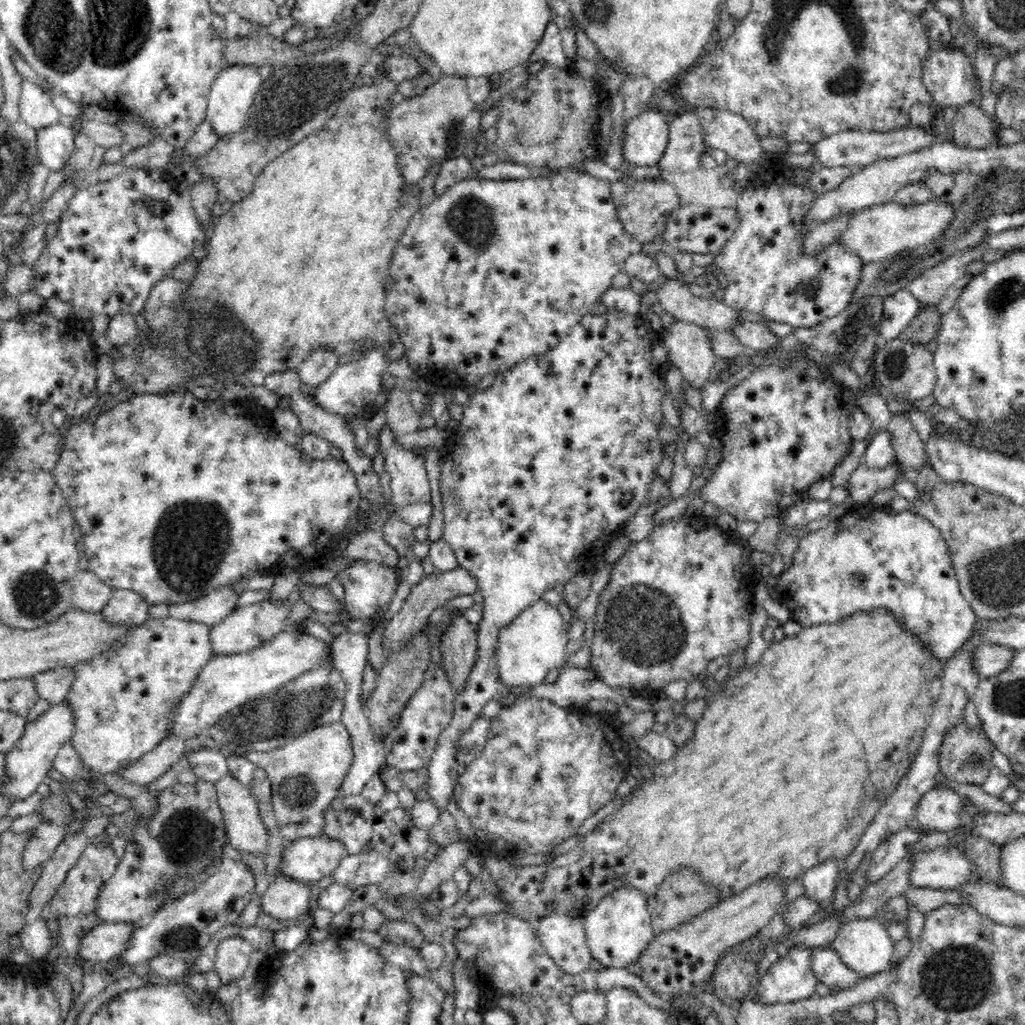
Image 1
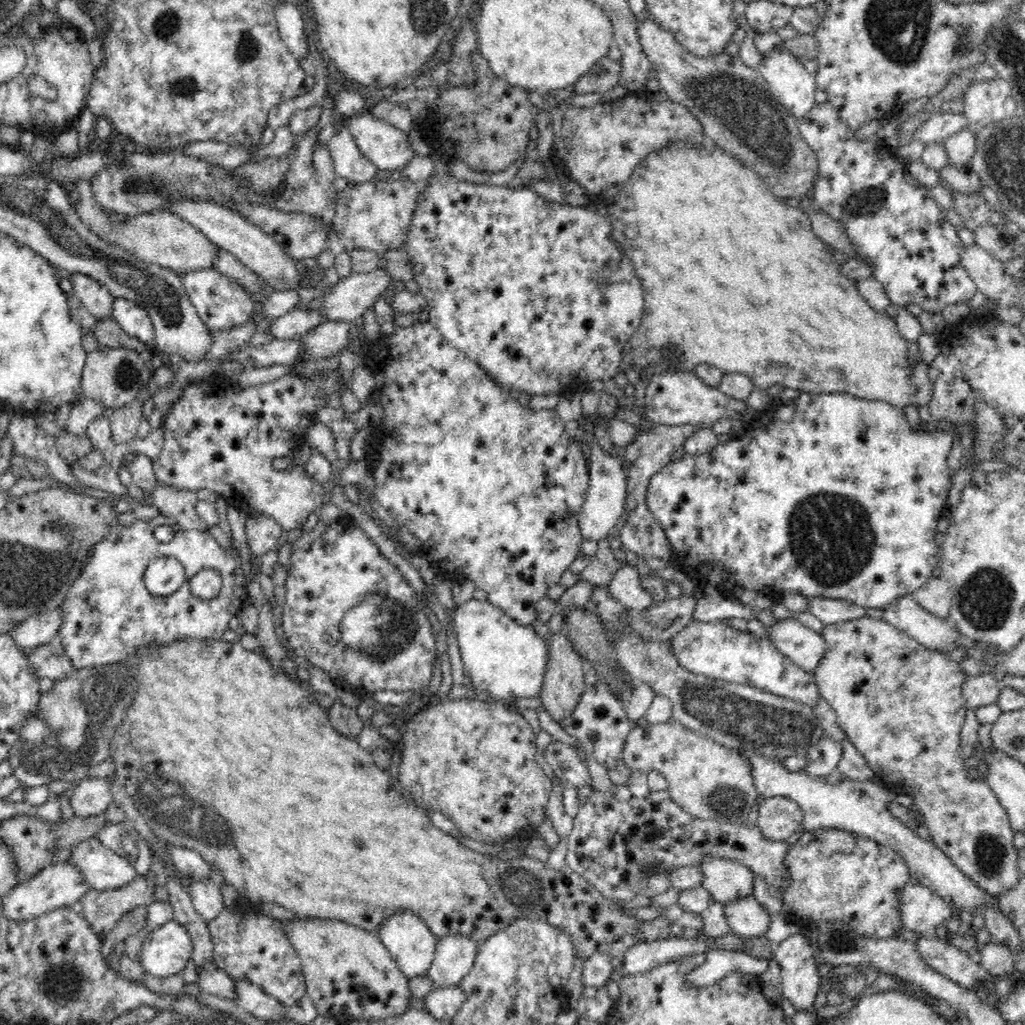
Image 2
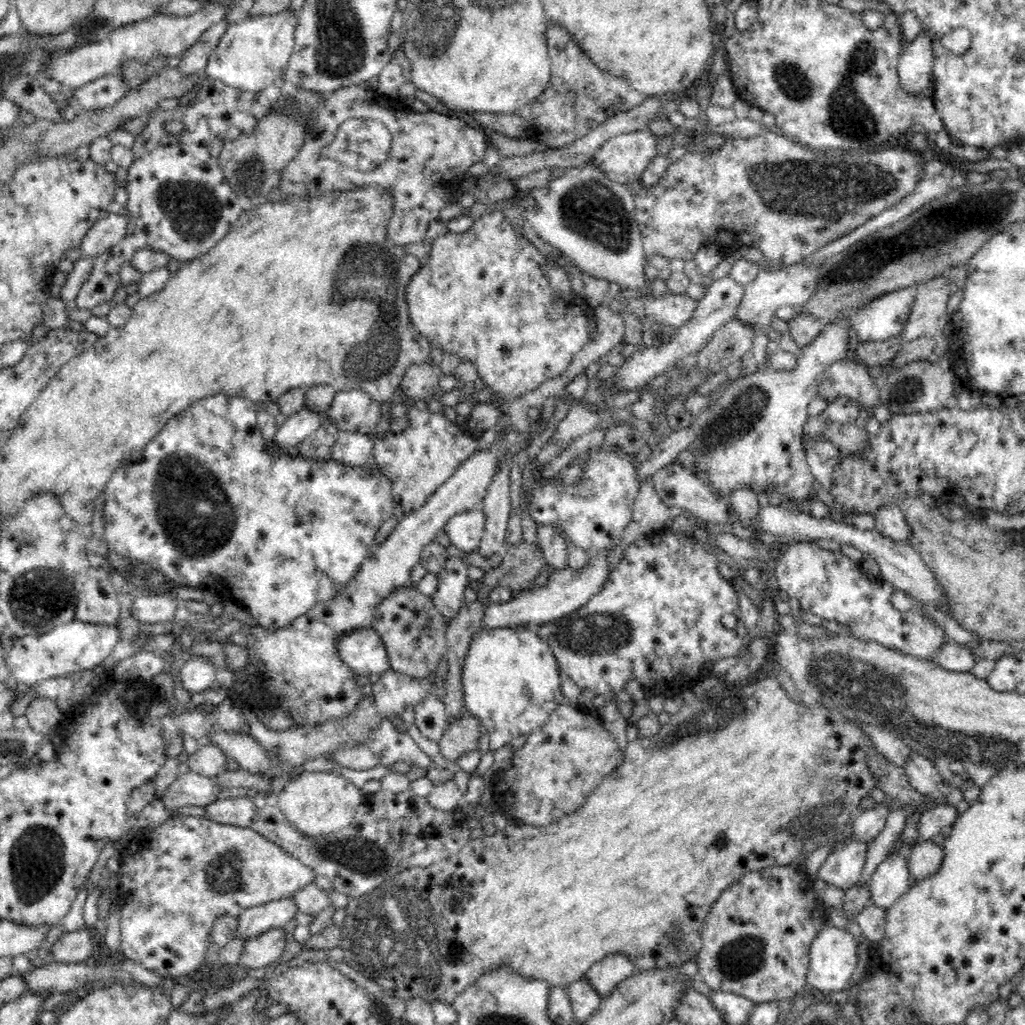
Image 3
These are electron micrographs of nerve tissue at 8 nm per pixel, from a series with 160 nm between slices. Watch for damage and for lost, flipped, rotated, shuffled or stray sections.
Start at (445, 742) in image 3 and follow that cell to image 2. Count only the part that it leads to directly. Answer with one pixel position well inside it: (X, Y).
(562, 684)

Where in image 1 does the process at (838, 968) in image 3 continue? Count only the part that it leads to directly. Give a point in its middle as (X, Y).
(865, 945)

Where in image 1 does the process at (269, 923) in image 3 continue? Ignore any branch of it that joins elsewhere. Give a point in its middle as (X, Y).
(308, 860)

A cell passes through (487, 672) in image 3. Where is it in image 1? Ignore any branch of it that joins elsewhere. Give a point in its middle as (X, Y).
(536, 641)

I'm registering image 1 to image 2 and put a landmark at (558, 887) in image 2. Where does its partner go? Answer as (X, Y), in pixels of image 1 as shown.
(466, 887)

